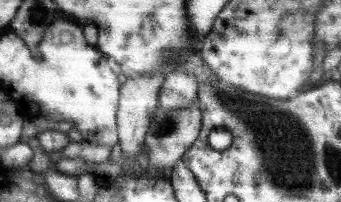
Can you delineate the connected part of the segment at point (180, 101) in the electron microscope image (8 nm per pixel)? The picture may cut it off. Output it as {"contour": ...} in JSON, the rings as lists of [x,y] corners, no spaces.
{"contour":[[[173,70],[168,72],[161,87],[160,107],[162,110],[186,108],[198,101],[198,82],[192,74]]]}

